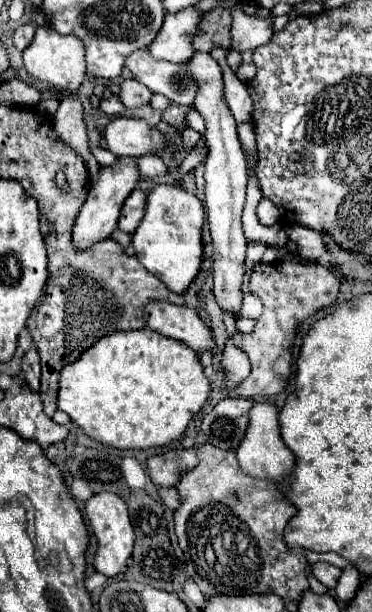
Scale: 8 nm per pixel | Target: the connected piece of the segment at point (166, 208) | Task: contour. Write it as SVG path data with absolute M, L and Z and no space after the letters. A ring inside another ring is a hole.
M159 183L147 191L143 221L131 235L131 245L135 249L135 257L139 259L139 263L149 273L167 283L167 287L171 287L171 291L175 293L183 293L199 271L203 255L201 245L203 215L205 215L203 205L195 195L177 185Z

